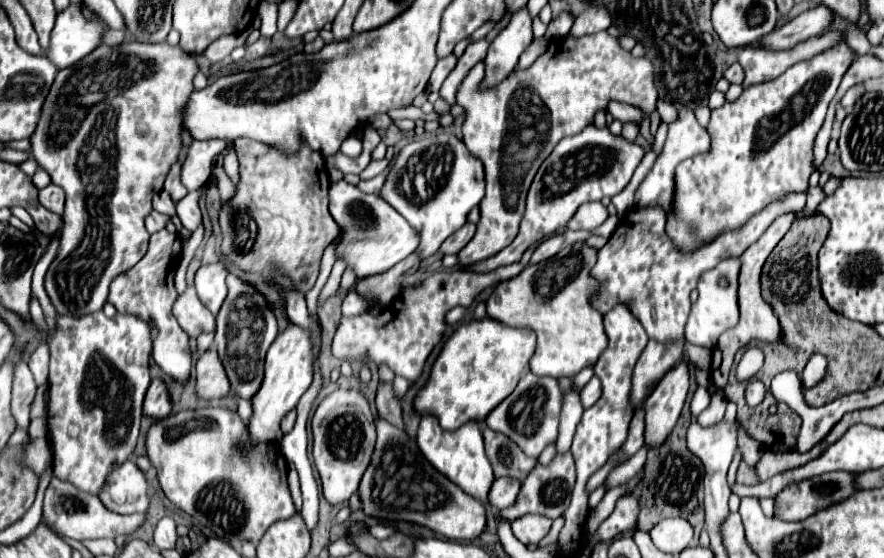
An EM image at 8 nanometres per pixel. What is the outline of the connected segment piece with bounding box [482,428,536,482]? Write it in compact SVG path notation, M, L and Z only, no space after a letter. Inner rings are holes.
M482 428L482 436L484 436L484 444L486 444L486 456L494 468L494 476L502 478L502 476L510 476L516 478L518 482L522 482L528 474L528 470L532 470L532 466L536 464L534 458L528 458L520 446L516 446L516 442L512 442L510 438L506 438L500 432L494 432L490 428Z

